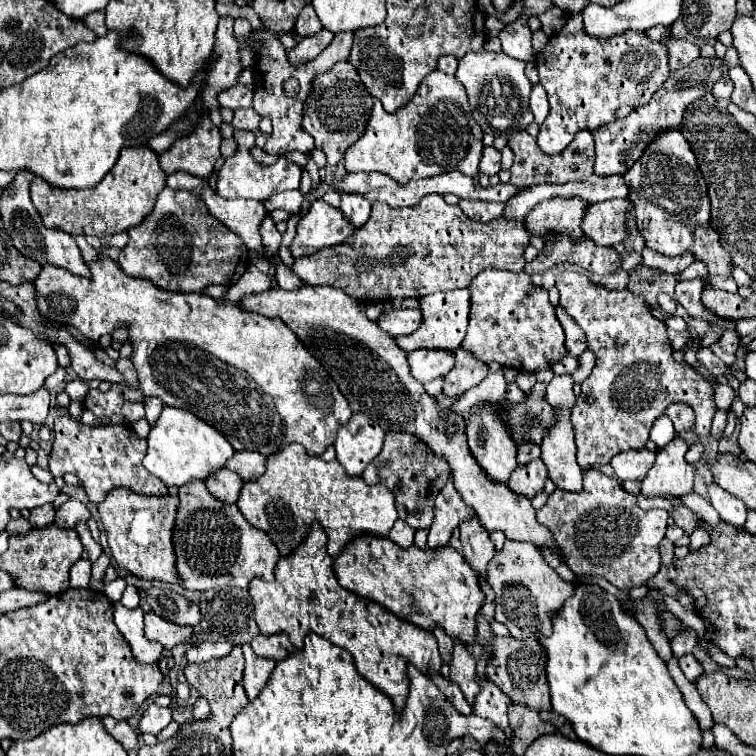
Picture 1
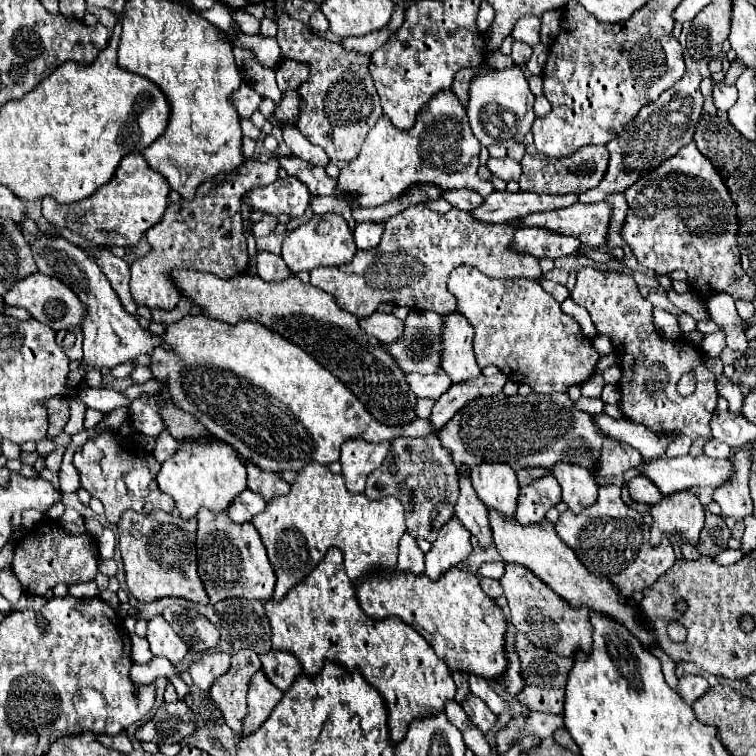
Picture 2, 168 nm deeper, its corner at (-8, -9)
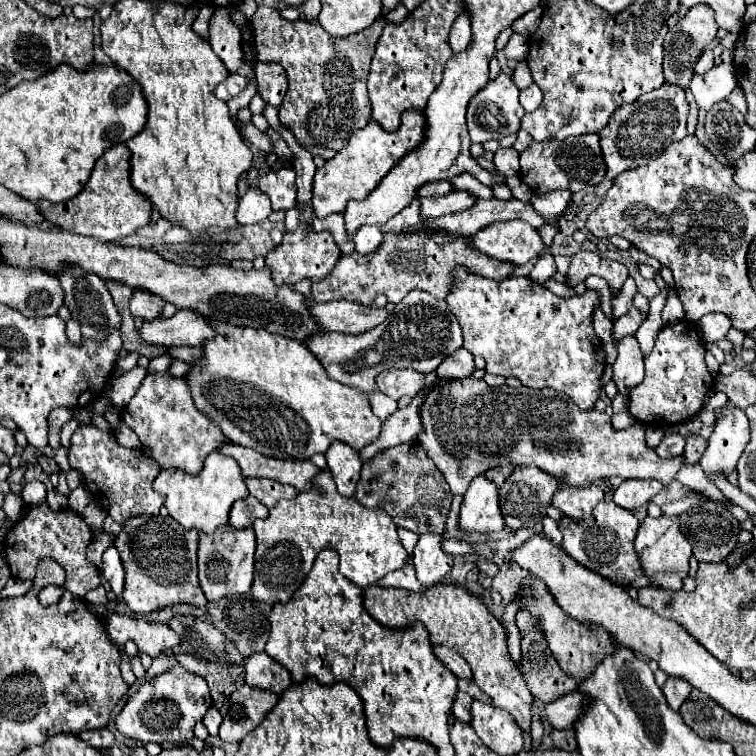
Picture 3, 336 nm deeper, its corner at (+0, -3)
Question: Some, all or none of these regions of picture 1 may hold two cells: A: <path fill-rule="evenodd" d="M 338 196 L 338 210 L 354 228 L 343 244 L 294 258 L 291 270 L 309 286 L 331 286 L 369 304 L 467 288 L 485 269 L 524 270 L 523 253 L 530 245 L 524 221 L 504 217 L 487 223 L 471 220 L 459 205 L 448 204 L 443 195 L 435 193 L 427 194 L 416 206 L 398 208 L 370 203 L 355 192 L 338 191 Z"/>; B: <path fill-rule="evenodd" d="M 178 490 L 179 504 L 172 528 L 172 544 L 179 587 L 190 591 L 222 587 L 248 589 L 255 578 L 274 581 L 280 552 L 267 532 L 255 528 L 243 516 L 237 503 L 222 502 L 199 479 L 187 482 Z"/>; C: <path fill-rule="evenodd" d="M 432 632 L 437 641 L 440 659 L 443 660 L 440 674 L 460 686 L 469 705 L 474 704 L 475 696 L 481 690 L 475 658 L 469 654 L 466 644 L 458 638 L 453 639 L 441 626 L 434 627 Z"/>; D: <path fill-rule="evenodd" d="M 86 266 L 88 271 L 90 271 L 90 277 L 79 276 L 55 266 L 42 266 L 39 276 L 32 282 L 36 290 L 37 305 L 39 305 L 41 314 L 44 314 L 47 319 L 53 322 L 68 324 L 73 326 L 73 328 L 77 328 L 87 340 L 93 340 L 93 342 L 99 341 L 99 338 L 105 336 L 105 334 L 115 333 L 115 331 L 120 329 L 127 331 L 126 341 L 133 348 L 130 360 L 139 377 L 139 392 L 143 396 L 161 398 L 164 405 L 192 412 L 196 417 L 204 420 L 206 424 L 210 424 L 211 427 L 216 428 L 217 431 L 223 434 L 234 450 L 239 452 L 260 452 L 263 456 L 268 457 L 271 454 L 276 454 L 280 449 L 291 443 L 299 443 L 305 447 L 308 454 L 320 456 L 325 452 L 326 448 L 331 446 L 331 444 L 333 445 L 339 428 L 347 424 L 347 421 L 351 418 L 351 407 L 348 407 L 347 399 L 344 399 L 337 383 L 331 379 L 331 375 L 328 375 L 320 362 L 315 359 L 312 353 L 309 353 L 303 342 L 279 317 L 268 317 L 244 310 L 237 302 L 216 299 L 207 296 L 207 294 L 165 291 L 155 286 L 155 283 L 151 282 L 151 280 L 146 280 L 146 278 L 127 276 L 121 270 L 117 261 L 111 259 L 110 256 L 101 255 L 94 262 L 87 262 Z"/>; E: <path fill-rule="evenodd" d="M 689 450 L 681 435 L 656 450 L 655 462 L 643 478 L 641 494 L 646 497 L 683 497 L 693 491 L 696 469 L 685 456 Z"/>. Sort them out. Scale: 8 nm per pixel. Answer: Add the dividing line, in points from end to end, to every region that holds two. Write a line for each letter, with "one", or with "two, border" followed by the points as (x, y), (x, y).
A: two, border (372, 203), (366, 220), (354, 227)
B: one
C: two, border (454, 639), (452, 641), (451, 655), (443, 663)
D: one
E: one

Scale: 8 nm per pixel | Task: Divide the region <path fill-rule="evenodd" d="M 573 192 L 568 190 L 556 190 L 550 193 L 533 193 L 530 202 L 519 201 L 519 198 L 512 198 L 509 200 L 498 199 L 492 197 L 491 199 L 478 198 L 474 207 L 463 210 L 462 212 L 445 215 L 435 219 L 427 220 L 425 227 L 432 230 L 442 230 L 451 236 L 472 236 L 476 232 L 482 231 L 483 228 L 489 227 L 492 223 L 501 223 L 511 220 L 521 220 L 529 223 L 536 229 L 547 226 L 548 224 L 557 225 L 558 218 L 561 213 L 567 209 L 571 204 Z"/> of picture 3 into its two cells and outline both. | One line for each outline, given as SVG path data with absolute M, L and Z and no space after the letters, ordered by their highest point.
M556 190L550 193L533 193L530 202L531 206L543 215L548 224L557 225L561 213L572 203L572 197L571 191Z
M478 198L474 207L462 212L445 215L427 220L425 227L432 230L442 230L451 236L472 236L492 223L511 220L521 220L536 229L548 225L543 215L540 215L531 202L519 201L519 198L509 200Z

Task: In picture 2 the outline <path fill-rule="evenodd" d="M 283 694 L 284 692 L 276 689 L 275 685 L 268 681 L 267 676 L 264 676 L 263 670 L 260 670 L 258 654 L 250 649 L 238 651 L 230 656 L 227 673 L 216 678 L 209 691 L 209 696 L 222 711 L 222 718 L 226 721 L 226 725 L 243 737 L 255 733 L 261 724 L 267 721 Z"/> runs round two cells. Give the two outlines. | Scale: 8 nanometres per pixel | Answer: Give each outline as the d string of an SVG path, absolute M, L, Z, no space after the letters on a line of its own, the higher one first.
M250 649L230 656L228 671L216 678L209 696L222 711L222 718L233 732L242 729L242 720L247 708L247 694L251 678L260 670L258 654Z
M259 670L251 678L247 694L248 711L243 717L239 736L245 737L255 733L261 727L261 724L271 716L283 694L284 692L280 692L280 689L276 689L275 685L268 681L267 676L263 674L263 670Z

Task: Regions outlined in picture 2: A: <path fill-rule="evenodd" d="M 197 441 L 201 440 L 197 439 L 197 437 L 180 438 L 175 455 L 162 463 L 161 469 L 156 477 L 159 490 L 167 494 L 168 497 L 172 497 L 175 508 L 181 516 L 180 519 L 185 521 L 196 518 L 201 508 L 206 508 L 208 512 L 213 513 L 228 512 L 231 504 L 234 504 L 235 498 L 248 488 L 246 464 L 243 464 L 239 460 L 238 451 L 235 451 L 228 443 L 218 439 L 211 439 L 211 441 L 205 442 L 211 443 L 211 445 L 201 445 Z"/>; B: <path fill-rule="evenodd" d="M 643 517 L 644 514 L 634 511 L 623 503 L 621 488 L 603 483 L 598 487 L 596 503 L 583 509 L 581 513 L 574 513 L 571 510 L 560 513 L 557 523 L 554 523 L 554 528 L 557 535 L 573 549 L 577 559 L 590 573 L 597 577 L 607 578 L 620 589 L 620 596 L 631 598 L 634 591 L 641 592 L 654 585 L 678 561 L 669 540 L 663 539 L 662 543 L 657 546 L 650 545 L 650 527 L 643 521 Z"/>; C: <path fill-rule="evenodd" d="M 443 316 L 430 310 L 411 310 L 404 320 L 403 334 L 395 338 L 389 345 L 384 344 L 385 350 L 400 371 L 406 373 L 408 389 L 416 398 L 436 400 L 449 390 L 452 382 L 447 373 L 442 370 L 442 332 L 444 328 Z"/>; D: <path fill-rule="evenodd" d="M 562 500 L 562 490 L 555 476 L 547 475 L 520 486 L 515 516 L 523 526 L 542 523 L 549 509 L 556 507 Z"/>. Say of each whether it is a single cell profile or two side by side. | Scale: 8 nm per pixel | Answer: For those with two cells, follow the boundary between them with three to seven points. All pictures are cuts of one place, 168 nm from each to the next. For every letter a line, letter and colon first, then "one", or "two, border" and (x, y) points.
A: one
B: one
C: two, border (441, 370), (432, 373), (416, 371), (406, 373)
D: one

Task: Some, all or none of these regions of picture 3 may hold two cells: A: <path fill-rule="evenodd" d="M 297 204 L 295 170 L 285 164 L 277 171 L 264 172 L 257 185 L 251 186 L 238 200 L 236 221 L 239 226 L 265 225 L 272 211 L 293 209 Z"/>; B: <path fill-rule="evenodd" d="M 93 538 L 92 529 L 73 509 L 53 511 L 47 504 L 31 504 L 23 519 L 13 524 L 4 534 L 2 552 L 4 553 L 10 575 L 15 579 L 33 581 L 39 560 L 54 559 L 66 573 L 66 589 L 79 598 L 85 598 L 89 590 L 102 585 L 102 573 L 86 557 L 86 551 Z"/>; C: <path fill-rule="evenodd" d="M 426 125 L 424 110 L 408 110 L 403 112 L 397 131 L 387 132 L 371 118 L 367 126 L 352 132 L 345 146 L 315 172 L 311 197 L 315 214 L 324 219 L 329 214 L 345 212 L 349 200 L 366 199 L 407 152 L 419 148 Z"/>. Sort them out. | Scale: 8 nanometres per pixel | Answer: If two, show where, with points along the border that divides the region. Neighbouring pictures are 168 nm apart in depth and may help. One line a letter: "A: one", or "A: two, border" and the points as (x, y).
A: two, border (257, 185), (268, 197), (272, 210)
B: one
C: one

